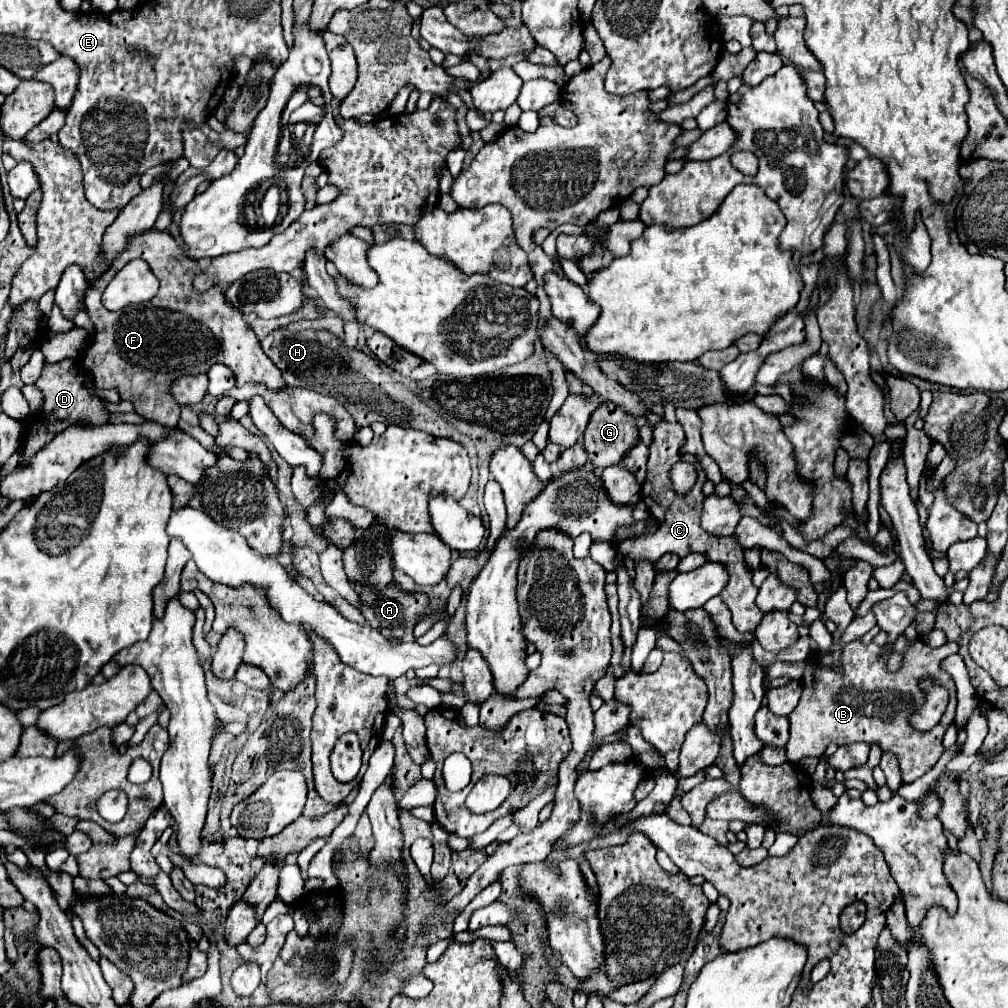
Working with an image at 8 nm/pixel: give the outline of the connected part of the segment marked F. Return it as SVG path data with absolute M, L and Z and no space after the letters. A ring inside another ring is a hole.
M144 230L128 242L128 248L116 256L110 269L103 274L97 283L86 294L85 305L87 314L93 324L96 324L94 338L86 350L86 356L92 360L92 378L96 382L96 388L104 390L118 390L122 400L130 400L134 406L134 412L142 418L148 418L152 422L158 422L168 428L176 428L180 422L180 404L174 400L170 394L170 384L172 380L184 376L184 374L206 374L212 364L226 364L234 376L238 378L238 386L244 384L266 384L272 390L284 388L284 378L276 364L264 354L260 340L256 338L254 330L246 324L244 316L236 308L228 308L224 294L220 288L210 288L208 292L196 292L192 288L194 276L200 272L198 262L190 260L184 256L184 250L176 244L176 240L164 232L164 230ZM140 258L146 260L160 280L160 292L142 304L126 306L122 312L110 312L102 306L103 291L110 283L112 278L126 265L130 260Z

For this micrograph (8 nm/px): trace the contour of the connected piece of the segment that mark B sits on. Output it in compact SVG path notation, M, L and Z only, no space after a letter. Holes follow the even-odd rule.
M900 636L894 650L904 652L904 664L898 672L888 672L886 660L890 654L884 652L884 648L876 644L864 646L862 640L854 640L848 646L844 646L840 658L842 672L824 668L818 662L806 662L804 680L812 678L812 688L804 688L800 704L788 716L790 720L790 740L786 744L788 760L796 764L802 758L818 758L832 742L838 746L866 742L878 744L882 752L892 752L898 758L904 782L909 783L920 778L944 753L942 738L948 726L954 722L956 686L952 678L940 668L940 664L946 656L956 654L958 648L960 646L956 642L946 642L940 648L932 648L920 640L908 646L904 636ZM924 674L936 676L936 680L940 680L940 684L950 690L950 702L938 726L934 726L928 732L918 732L910 728L908 716L922 702L918 678Z

